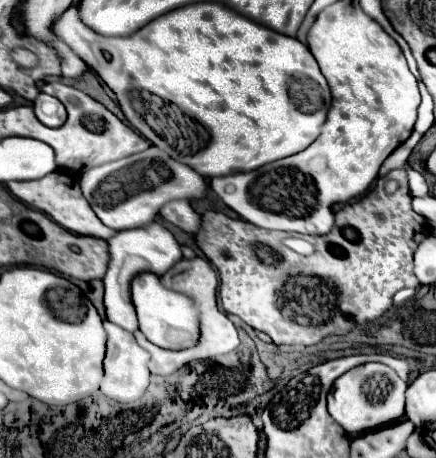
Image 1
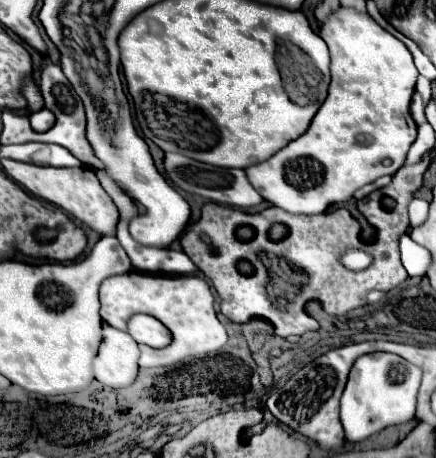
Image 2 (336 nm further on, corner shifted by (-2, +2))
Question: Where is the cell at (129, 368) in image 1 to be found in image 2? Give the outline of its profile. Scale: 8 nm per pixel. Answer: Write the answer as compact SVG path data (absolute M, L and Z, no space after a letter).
M103 324L103 340L99 354L93 360L95 378L109 388L131 386L139 372L139 346L121 330Z

